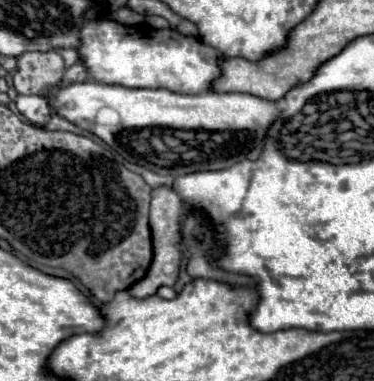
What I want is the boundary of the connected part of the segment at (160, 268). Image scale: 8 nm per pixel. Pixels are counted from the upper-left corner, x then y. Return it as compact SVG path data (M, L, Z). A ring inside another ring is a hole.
M157 187L151 193L151 217L149 217L149 225L151 225L151 233L153 233L153 261L151 267L147 271L147 275L137 281L131 289L129 295L135 299L145 299L157 293L159 287L167 285L173 287L179 279L179 263L183 257L183 251L179 247L181 243L181 199L169 189L169 187Z

